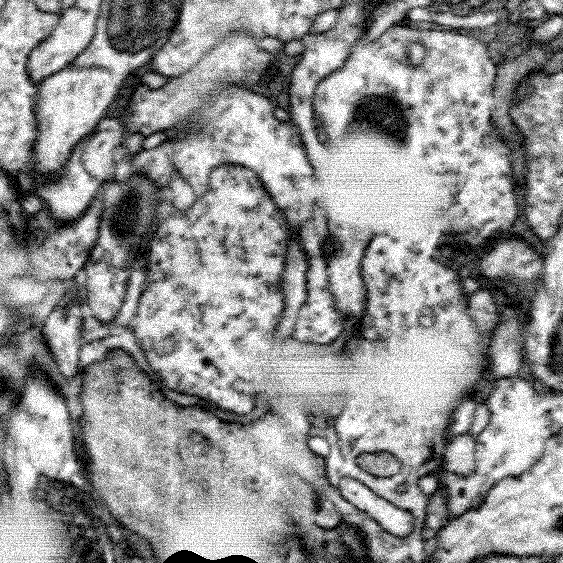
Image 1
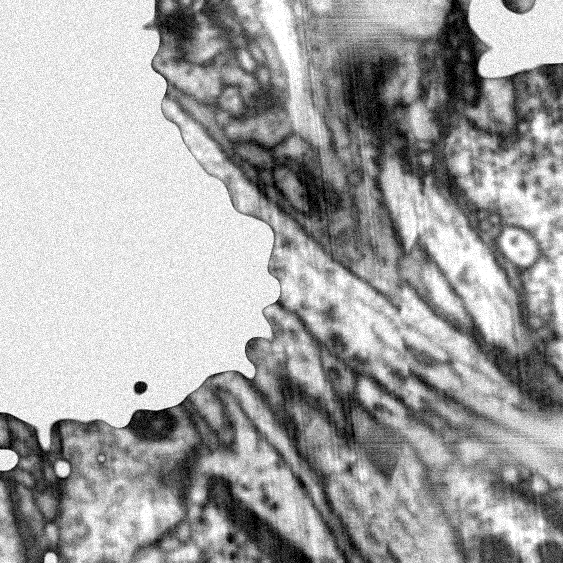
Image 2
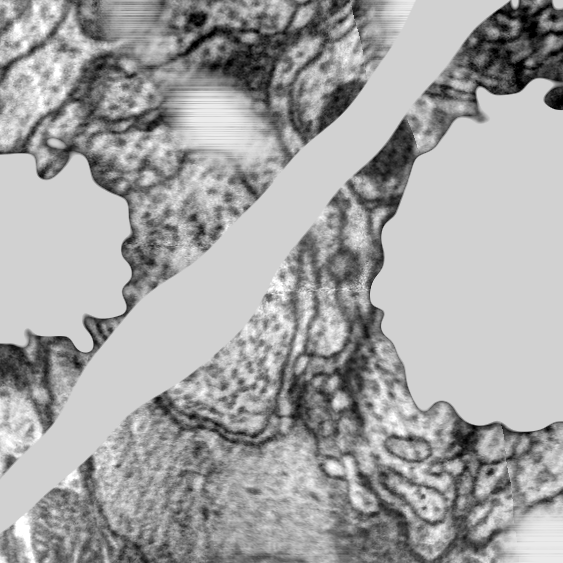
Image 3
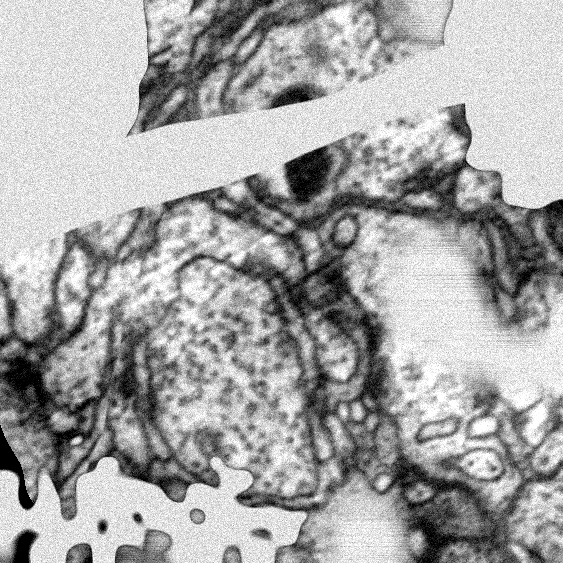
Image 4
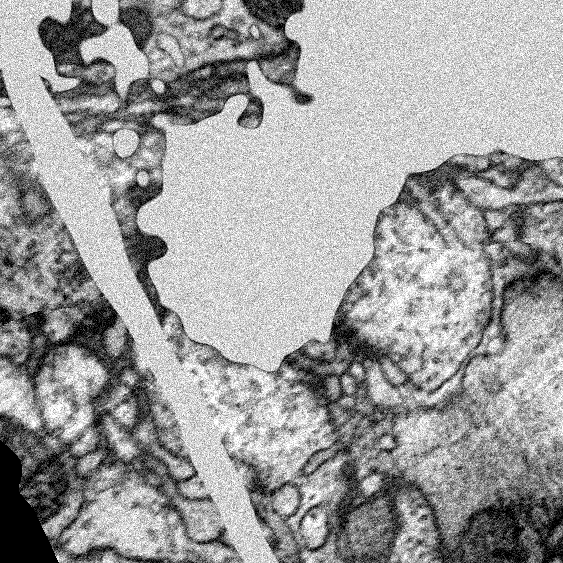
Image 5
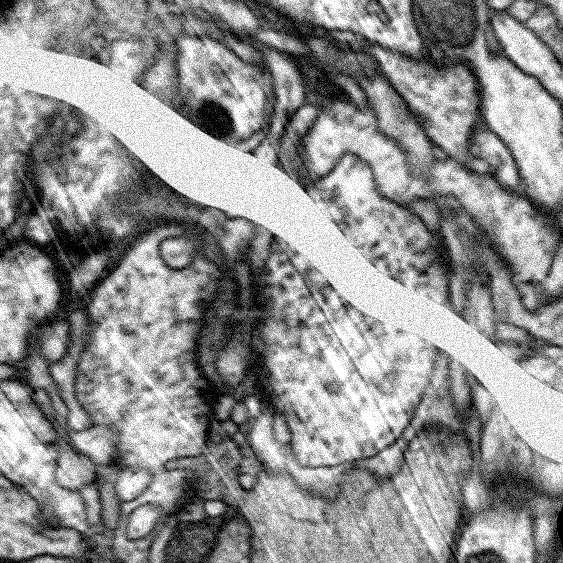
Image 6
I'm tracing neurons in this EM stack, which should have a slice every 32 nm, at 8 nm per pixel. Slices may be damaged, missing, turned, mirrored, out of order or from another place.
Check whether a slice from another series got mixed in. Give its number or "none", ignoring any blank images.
2

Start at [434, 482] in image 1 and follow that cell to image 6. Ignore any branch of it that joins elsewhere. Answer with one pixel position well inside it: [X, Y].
[133, 481]

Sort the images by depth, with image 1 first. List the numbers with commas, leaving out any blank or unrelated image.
1, 3, 4, 5, 6

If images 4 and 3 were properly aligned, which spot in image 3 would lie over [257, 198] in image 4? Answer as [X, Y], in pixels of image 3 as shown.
[290, 117]

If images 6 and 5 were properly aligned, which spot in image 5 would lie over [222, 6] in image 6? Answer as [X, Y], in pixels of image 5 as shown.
[88, 100]

